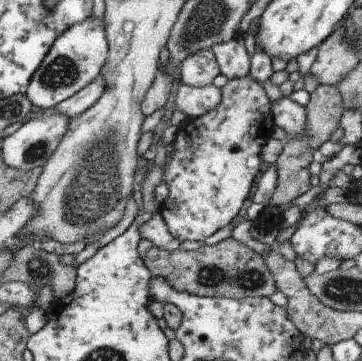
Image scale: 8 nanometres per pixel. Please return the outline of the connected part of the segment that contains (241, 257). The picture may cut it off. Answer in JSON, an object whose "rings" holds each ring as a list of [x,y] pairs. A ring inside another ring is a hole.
{"rings":[[[233,237],[222,240],[218,244],[205,245],[189,251],[181,248],[169,251],[154,245],[147,251],[144,258],[154,277],[167,277],[167,281],[175,289],[201,297],[245,299],[250,295],[270,297],[279,291],[262,256]]]}

